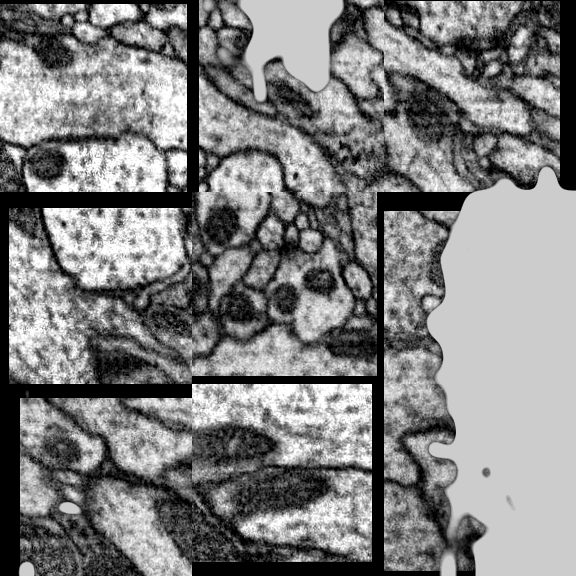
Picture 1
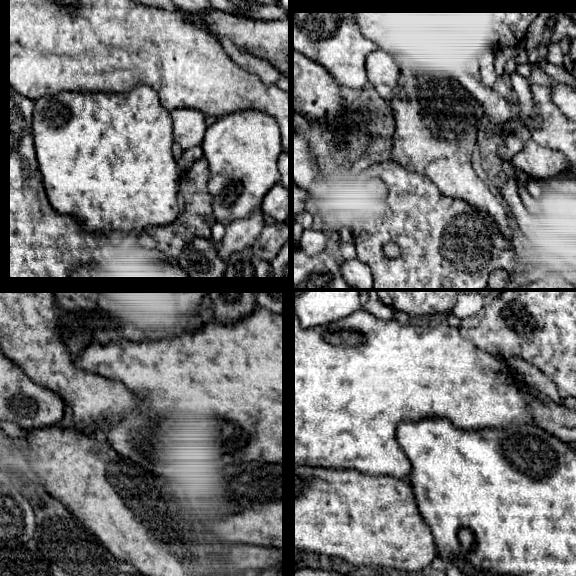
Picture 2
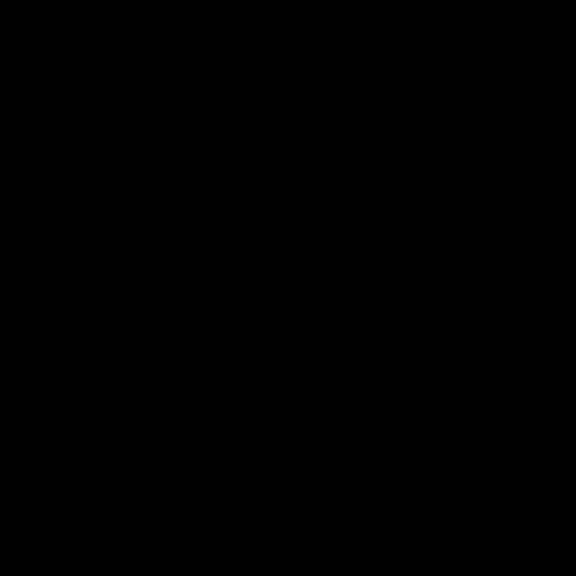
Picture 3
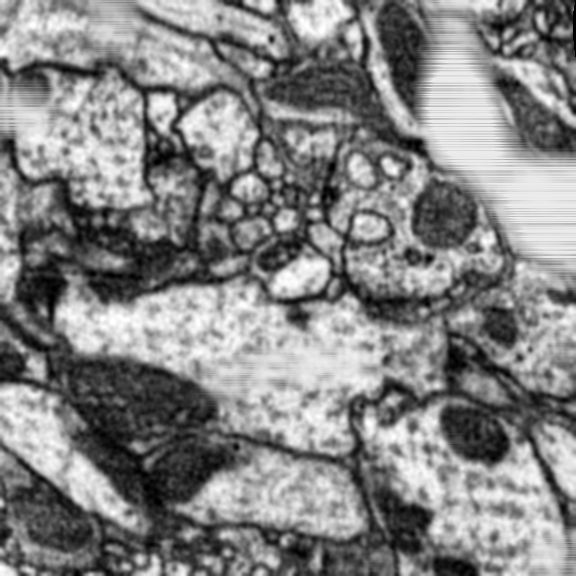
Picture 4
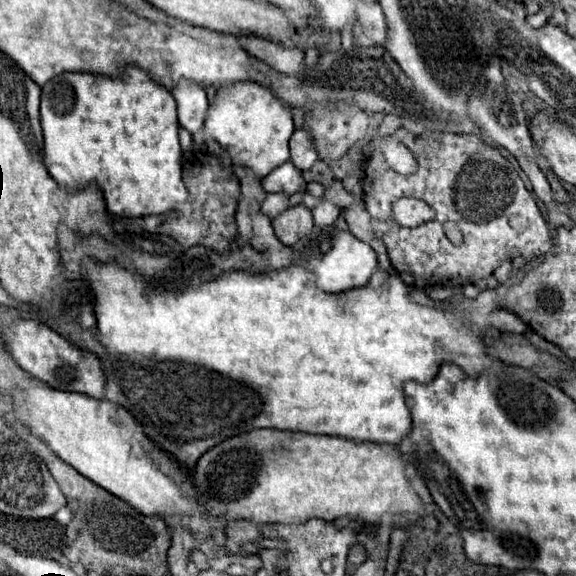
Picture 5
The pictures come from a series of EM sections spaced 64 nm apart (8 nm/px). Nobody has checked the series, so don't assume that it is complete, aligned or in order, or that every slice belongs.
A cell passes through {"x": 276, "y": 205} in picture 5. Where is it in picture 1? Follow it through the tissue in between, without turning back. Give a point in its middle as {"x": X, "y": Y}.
{"x": 228, "y": 269}

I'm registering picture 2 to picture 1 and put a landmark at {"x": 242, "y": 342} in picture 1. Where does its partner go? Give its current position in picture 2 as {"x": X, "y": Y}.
{"x": 229, "y": 330}

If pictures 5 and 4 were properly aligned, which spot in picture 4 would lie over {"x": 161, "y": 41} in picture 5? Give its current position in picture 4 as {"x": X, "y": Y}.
{"x": 135, "y": 38}

